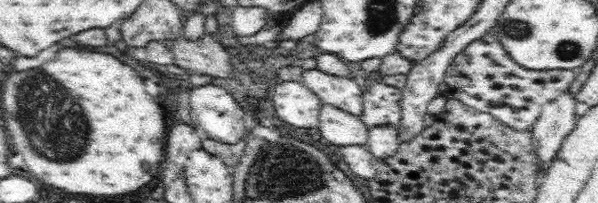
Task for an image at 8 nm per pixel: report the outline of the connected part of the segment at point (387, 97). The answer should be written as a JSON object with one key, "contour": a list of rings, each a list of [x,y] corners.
{"contour":[[[382,82],[364,87],[364,91],[361,91],[361,122],[368,129],[378,126],[395,127],[400,119],[400,96],[401,89]]]}

